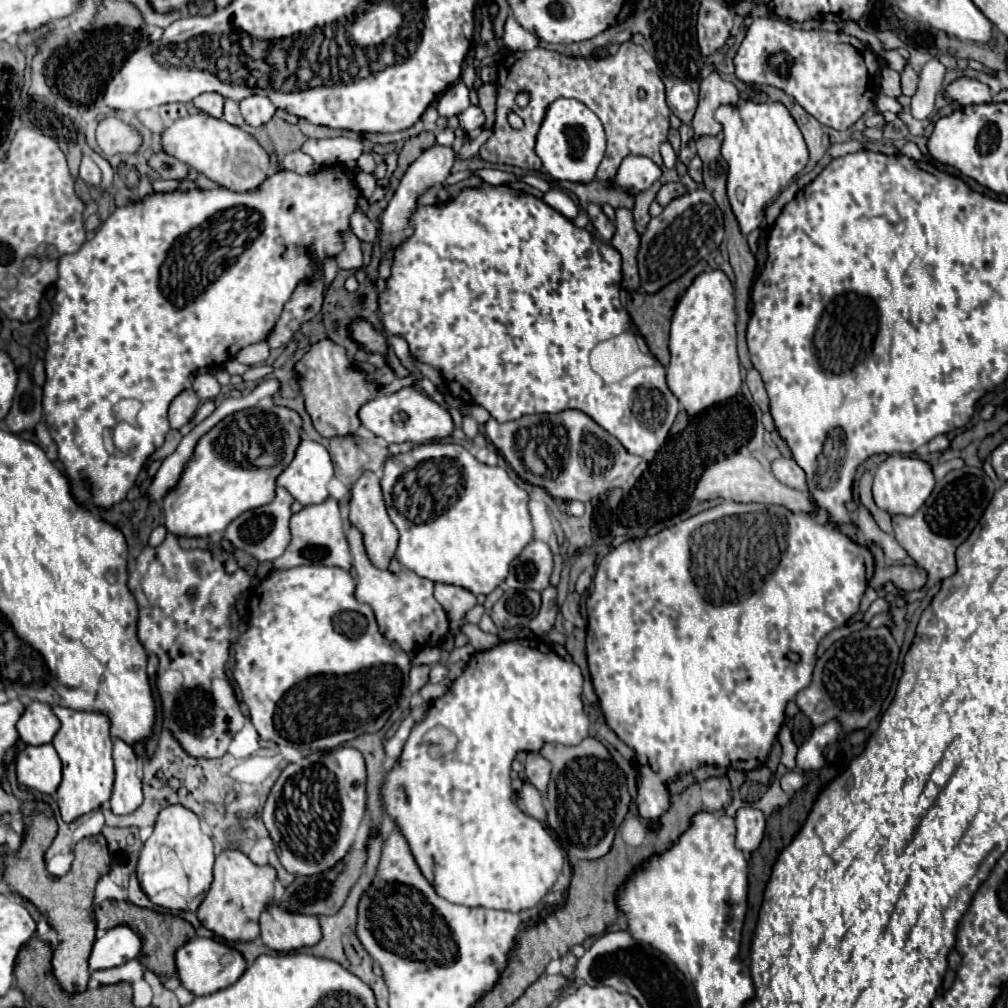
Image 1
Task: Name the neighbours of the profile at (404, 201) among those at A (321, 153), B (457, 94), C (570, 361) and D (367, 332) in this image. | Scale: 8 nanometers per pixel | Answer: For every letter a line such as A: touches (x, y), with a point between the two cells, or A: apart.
A: apart
B: apart
C: touches (411, 230)
D: apart

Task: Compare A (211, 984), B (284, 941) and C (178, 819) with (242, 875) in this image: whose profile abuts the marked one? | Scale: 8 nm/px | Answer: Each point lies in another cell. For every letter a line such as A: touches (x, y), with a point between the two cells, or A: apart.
A: touches (226, 942)
B: touches (260, 916)
C: touches (208, 889)

